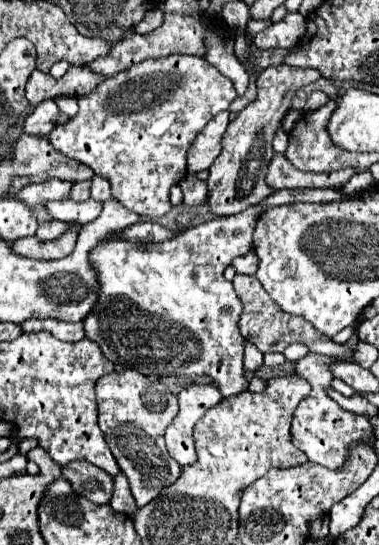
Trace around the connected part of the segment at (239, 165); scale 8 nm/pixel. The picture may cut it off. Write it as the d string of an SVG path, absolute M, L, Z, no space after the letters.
M271 66L263 70L257 78L257 100L251 102L245 110L239 112L239 116L229 124L225 136L223 136L223 150L219 158L209 168L207 178L207 206L213 216L229 216L237 214L253 204L259 204L267 196L273 194L273 190L265 182L265 170L269 166L269 160L273 156L273 136L275 130L291 106L291 98L297 88L307 86L315 80L319 80L319 70L313 68L291 68L291 66Z

